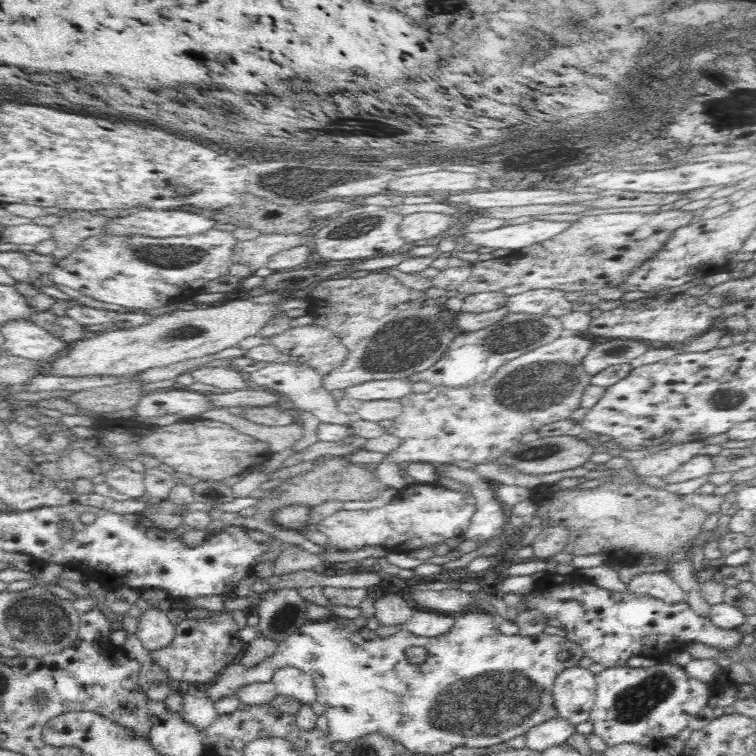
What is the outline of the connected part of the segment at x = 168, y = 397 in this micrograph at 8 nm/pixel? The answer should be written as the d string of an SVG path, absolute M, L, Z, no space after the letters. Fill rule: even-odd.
M172 390L172 392L145 392L136 405L136 414L142 418L156 418L167 412L178 414L183 420L198 418L203 412L216 409L204 394Z

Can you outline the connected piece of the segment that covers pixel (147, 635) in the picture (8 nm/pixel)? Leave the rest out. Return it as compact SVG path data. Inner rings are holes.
M150 607L139 616L135 633L146 650L160 650L173 641L175 624L170 622L166 612Z

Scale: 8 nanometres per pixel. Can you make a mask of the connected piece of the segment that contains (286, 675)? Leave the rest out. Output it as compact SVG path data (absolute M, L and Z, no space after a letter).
M282 667L274 672L271 681L280 695L298 700L302 705L311 706L317 701L313 679L302 670L294 667Z

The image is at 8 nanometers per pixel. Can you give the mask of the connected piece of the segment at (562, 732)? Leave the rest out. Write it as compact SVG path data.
M557 717L544 722L526 732L526 747L535 752L542 753L552 746L566 743L575 732L575 727L565 719Z

